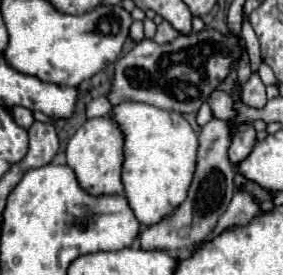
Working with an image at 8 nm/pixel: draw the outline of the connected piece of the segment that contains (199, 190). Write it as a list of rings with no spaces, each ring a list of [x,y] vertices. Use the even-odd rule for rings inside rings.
[[[212,119],[198,133],[198,143],[200,143],[200,147],[198,147],[196,171],[194,171],[192,185],[188,189],[188,197],[172,215],[164,217],[162,221],[148,225],[140,231],[138,243],[142,249],[148,249],[148,251],[156,249],[156,251],[168,253],[170,257],[184,259],[192,253],[192,247],[198,247],[198,243],[202,243],[210,237],[210,233],[216,227],[218,217],[226,211],[226,207],[236,191],[234,167],[228,161],[228,125],[220,123],[218,119]],[[182,233],[184,233],[184,237],[182,237]]]

